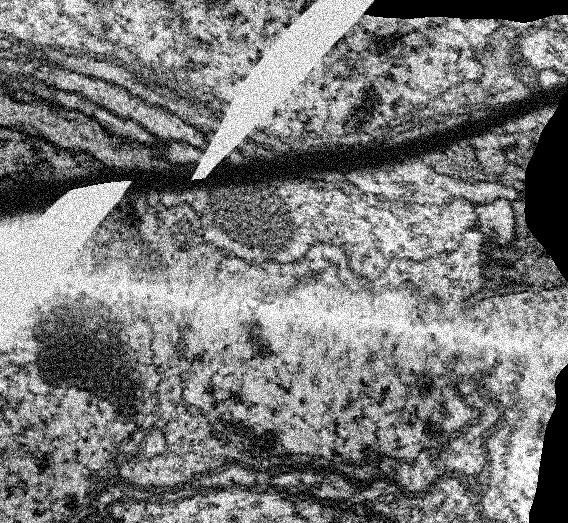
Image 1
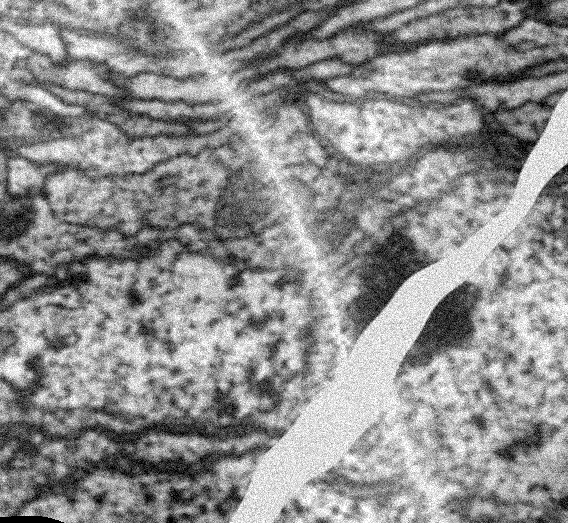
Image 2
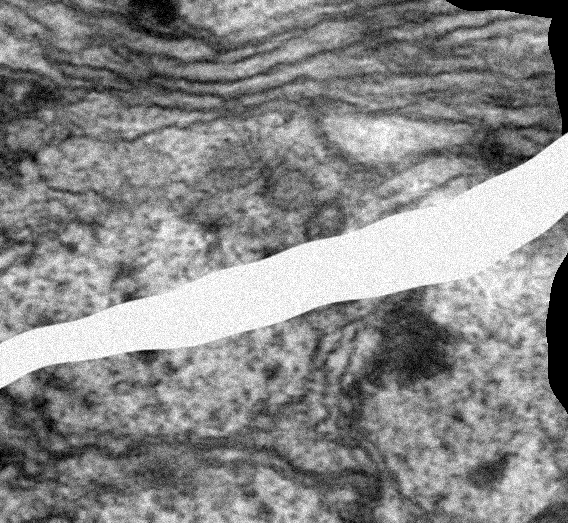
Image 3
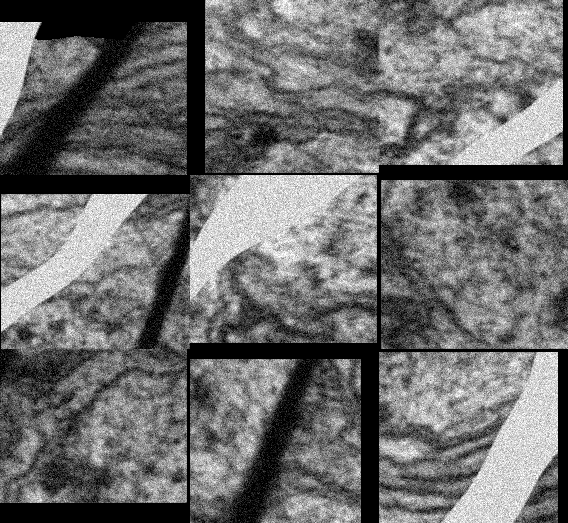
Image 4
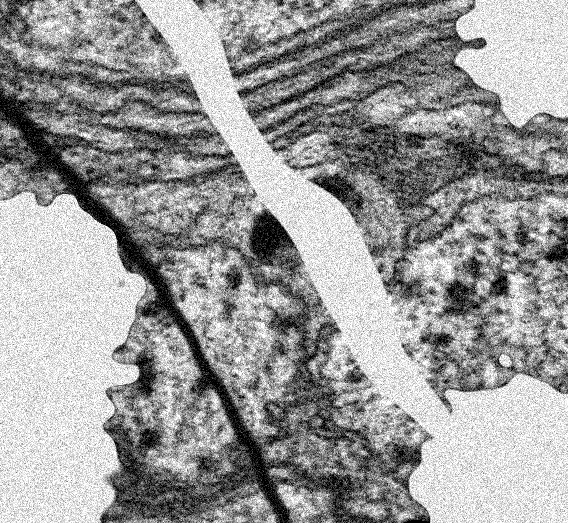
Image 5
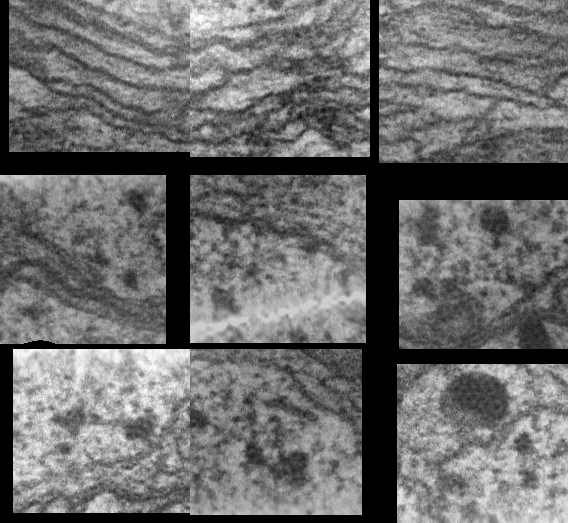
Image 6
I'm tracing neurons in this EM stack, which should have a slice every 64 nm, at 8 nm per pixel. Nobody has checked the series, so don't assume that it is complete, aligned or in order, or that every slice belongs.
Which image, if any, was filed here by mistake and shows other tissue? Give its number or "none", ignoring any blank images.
none

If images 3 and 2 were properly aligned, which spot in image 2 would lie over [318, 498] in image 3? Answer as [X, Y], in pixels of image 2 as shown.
[376, 508]

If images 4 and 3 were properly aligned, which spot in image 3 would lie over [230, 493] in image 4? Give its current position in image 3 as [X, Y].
[138, 430]

